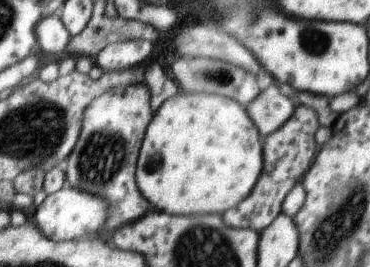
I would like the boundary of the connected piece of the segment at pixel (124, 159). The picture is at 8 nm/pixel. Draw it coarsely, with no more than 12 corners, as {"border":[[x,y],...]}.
{"border":[[146,82],[84,112],[68,184],[109,205],[102,232],[140,221],[153,122]]}

